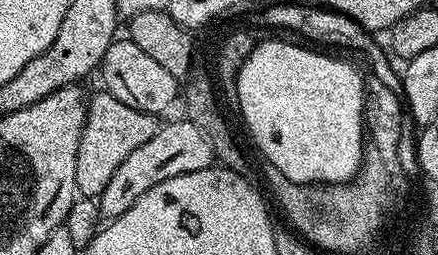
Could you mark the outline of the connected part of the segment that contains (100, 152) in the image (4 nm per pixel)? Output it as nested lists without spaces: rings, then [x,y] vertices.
[[[98,90],[95,96],[89,97],[86,106],[86,125],[82,127],[82,137],[78,146],[76,158],[76,178],[74,187],[83,197],[96,198],[108,186],[112,174],[116,174],[120,162],[144,146],[152,134],[160,127],[160,120],[155,113],[137,112],[132,106],[124,106],[120,98],[112,98],[112,94],[105,90]]]

